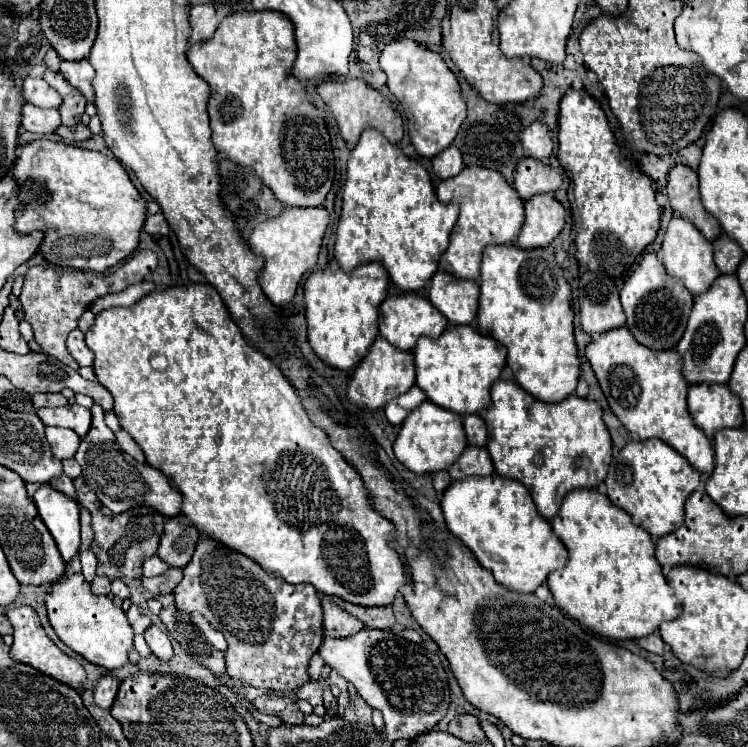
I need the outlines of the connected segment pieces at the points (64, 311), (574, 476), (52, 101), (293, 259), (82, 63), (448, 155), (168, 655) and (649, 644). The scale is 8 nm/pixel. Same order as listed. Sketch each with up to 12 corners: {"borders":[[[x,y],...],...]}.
{"borders":[[[139,250],[113,274],[35,266],[19,296],[41,350],[79,370],[65,340],[101,296],[157,268]],[[507,380],[483,412],[495,472],[551,520],[597,488],[611,436],[597,402],[543,404]],[[25,78],[23,98],[59,108],[61,96],[43,78]],[[283,208],[249,236],[263,294],[293,300],[317,264],[329,214]],[[89,60],[61,62],[63,78],[87,102],[95,100]],[[449,146],[433,158],[433,172],[453,178],[463,170],[461,154]],[[157,626],[145,630],[151,652],[169,662],[173,646],[165,632]],[[659,632],[637,640],[643,650],[663,654]]]}

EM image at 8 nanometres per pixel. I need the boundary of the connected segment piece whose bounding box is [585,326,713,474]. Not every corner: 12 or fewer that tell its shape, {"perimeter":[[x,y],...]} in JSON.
{"perimeter":[[627,328],[585,356],[619,422],[659,438],[697,472],[713,448],[687,412],[675,350]]}

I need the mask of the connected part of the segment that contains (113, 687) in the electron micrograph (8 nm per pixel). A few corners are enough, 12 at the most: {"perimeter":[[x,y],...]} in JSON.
{"perimeter":[[103,676],[95,688],[95,702],[103,710],[113,706],[119,682]]}

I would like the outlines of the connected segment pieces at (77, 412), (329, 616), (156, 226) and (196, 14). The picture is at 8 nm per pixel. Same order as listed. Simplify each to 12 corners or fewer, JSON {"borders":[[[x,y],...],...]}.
{"borders":[[[79,404],[39,408],[45,426],[71,428],[87,436],[91,412]],[[323,602],[323,634],[347,638],[363,628],[351,614]],[[161,212],[145,218],[145,232],[169,234],[169,224]],[[191,6],[189,44],[209,40],[217,28],[211,6]]]}

